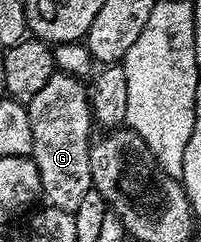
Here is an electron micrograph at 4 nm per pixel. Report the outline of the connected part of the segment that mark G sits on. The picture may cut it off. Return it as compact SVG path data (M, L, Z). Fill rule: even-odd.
M56 71L26 106L32 124L32 158L40 171L43 196L47 197L51 208L74 213L92 187L90 129L94 127L94 120L87 88L70 73Z

